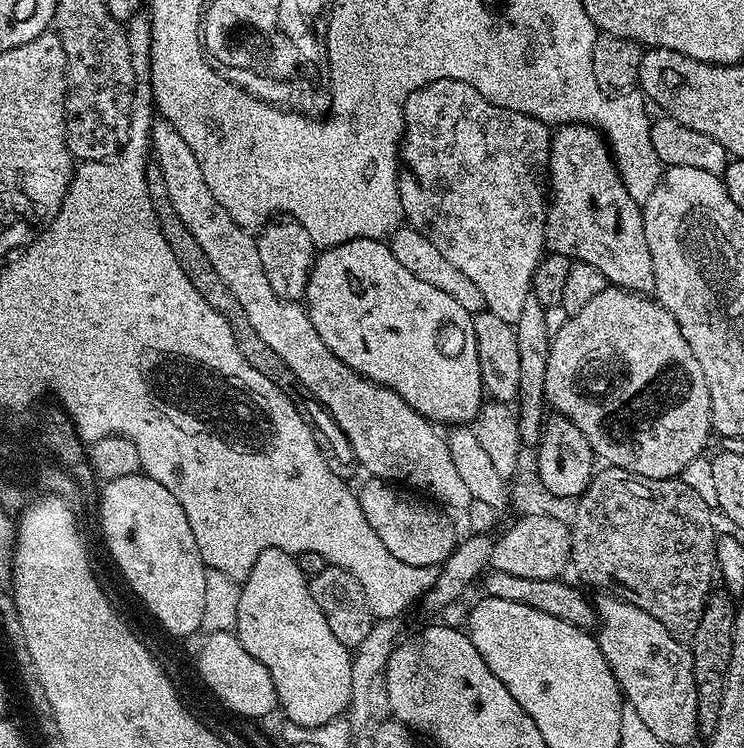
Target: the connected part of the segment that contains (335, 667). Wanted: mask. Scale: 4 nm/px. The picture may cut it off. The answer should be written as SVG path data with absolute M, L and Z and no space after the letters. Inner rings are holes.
M281 548L266 550L254 562L248 579L243 581L238 598L238 618L236 619L235 634L266 666L270 678L274 682L276 703L279 711L290 722L300 727L320 727L334 719L343 717L351 705L351 660L353 653L326 626L326 618L322 618L322 610L314 602L308 589L308 580L298 566L296 556L284 552Z

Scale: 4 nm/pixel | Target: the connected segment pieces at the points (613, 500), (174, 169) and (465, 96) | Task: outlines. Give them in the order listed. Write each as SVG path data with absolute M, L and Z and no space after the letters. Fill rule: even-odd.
M604 466L601 469L591 477L587 488L574 504L576 517L570 520L571 571L576 571L586 583L600 588L596 590L603 590L627 604L638 606L638 610L662 622L675 640L691 641L714 588L712 575L714 578L718 572L718 529L712 525L713 509L680 478L651 480L621 468Z
M163 118L157 119L152 126L152 152L155 163L164 175L168 197L178 218L186 222L194 238L198 238L202 250L206 250L206 258L210 258L210 266L214 266L214 270L218 270L226 286L230 286L240 311L248 320L248 325L256 331L258 338L262 338L262 342L266 342L266 346L270 346L270 350L274 350L274 354L278 354L278 358L282 358L282 362L295 374L297 381L301 385L304 383L312 391L313 398L332 415L333 422L340 427L341 434L348 439L357 462L368 471L367 475L377 480L387 480L396 486L403 486L437 505L445 504L448 508L467 509L473 498L465 483L462 482L457 467L454 466L447 439L443 435L440 437L441 429L433 421L418 414L389 388L383 388L381 384L360 376L350 366L346 366L346 362L339 360L326 346L326 342L322 342L318 330L314 330L310 322L307 311L299 303L282 300L270 288L266 273L262 270L259 246L253 233L249 229L239 228L234 218L230 218L230 214L222 210L222 202L218 202L218 198L210 194L210 186L206 186L206 178L202 178L202 166L198 166L198 158L194 158L194 150L186 146L186 140L182 138L182 134L178 134L174 125Z
M439 80L431 85L431 92L432 96L428 96L429 91L421 89L408 96L407 103L402 106L404 134L398 183L403 215L416 216L416 208L412 208L412 204L416 204L416 184L424 184L424 192L428 192L428 196L424 196L424 208L428 208L428 212L424 212L424 216L428 216L428 220L424 220L424 224L428 224L426 236L440 236L440 248L452 256L453 264L460 264L460 252L472 256L472 248L480 248L480 256L488 256L488 244L492 244L496 236L504 236L504 232L512 236L512 244L508 244L508 236L504 236L504 244L500 244L504 256L508 256L508 248L539 253L546 223L544 183L550 147L549 125L525 112L492 103L461 80ZM438 187L444 188L441 196Z

